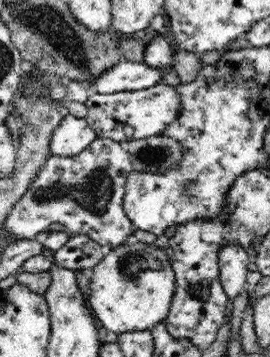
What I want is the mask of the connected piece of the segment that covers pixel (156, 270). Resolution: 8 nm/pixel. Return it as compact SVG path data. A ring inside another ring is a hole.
M130 237L125 244L106 250L104 257L92 268L88 305L97 320L100 320L107 330L115 334L129 331L142 331L153 328L167 316L175 290L175 275L170 260L164 249L154 244L147 244Z

